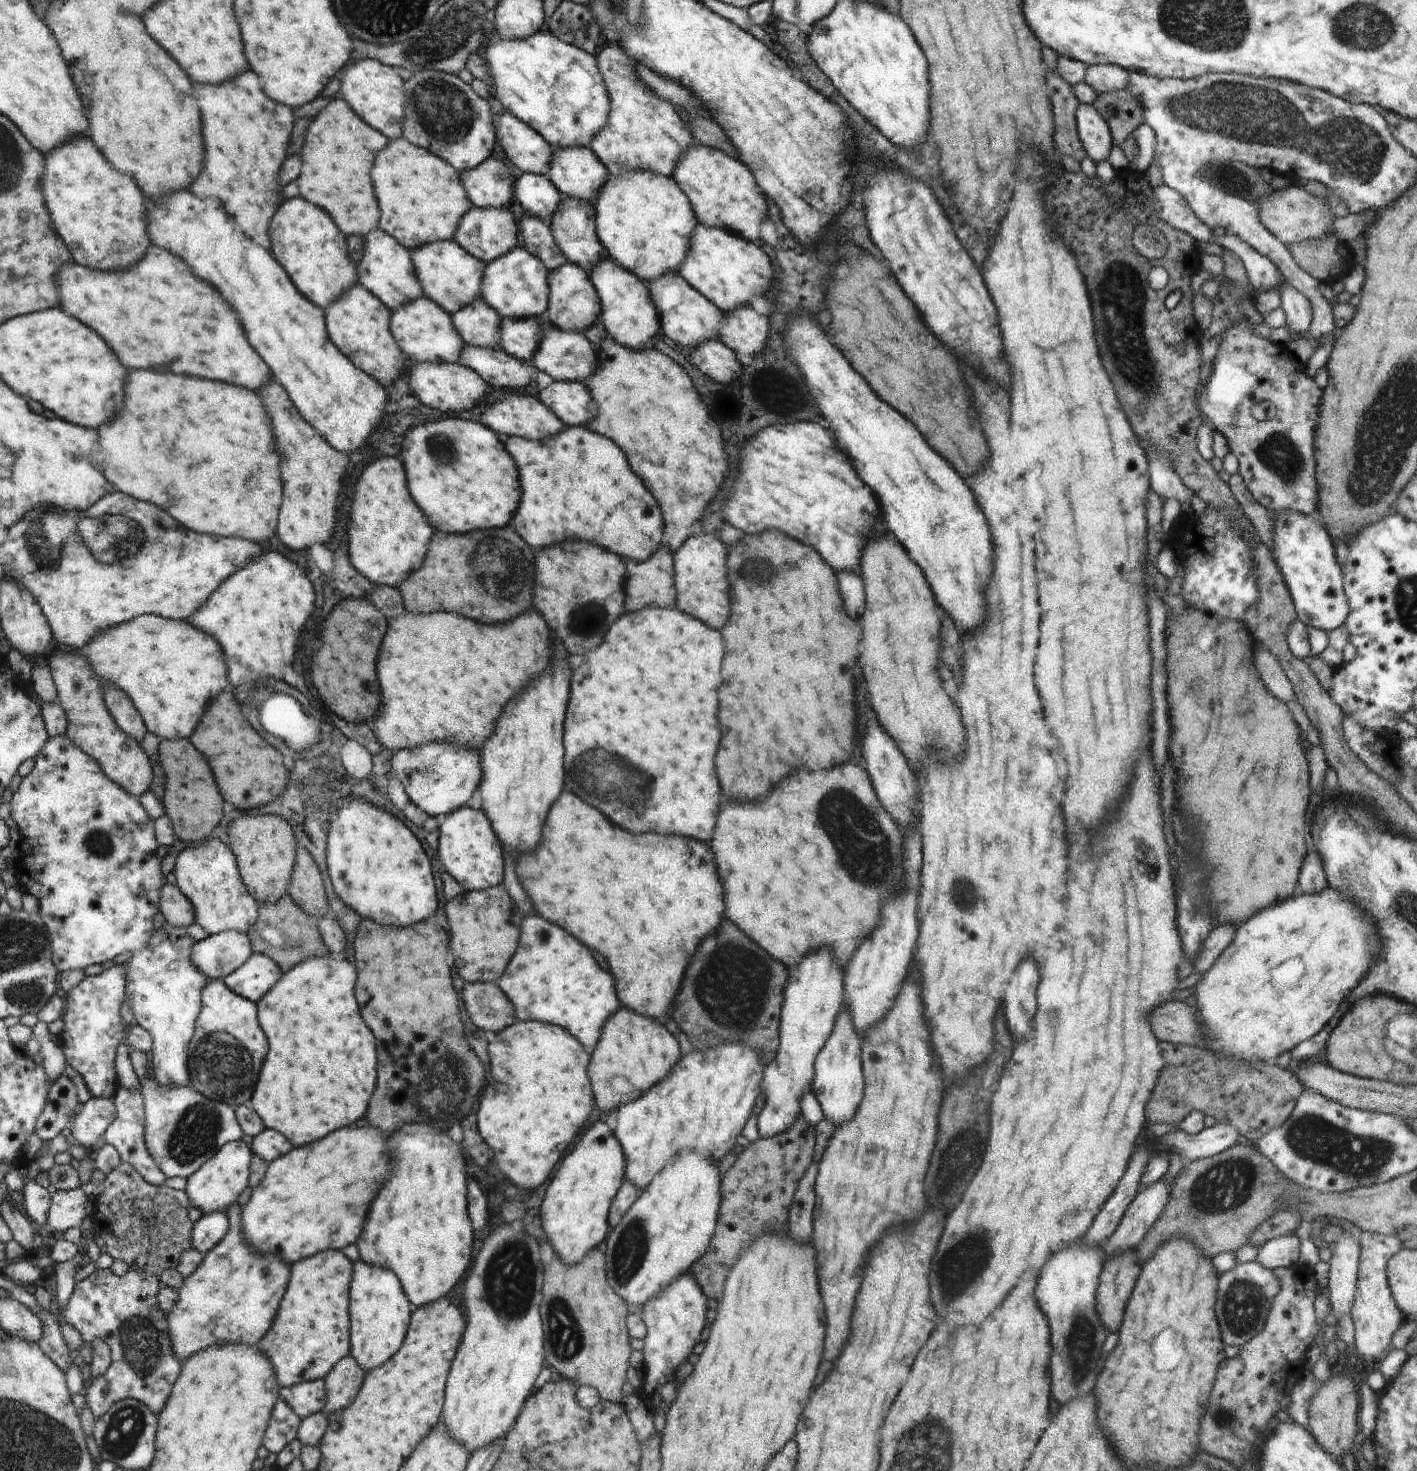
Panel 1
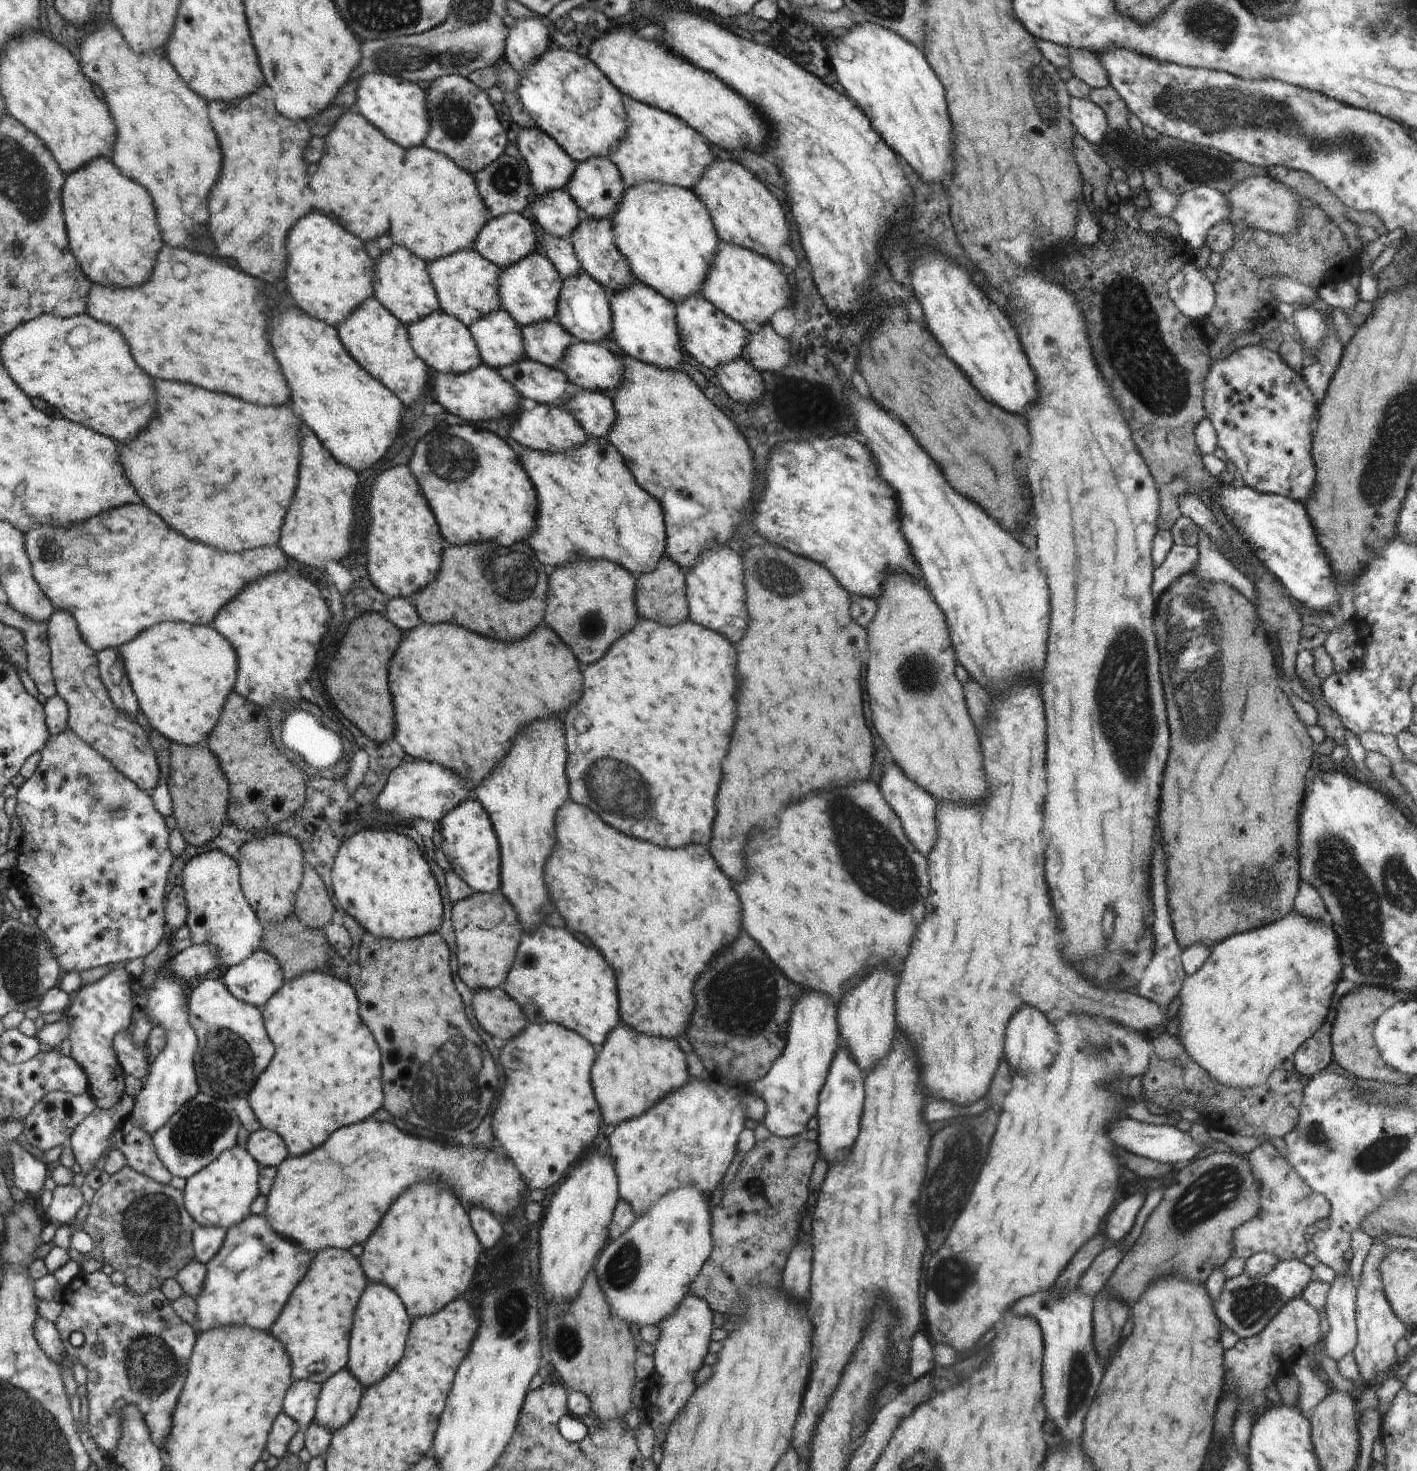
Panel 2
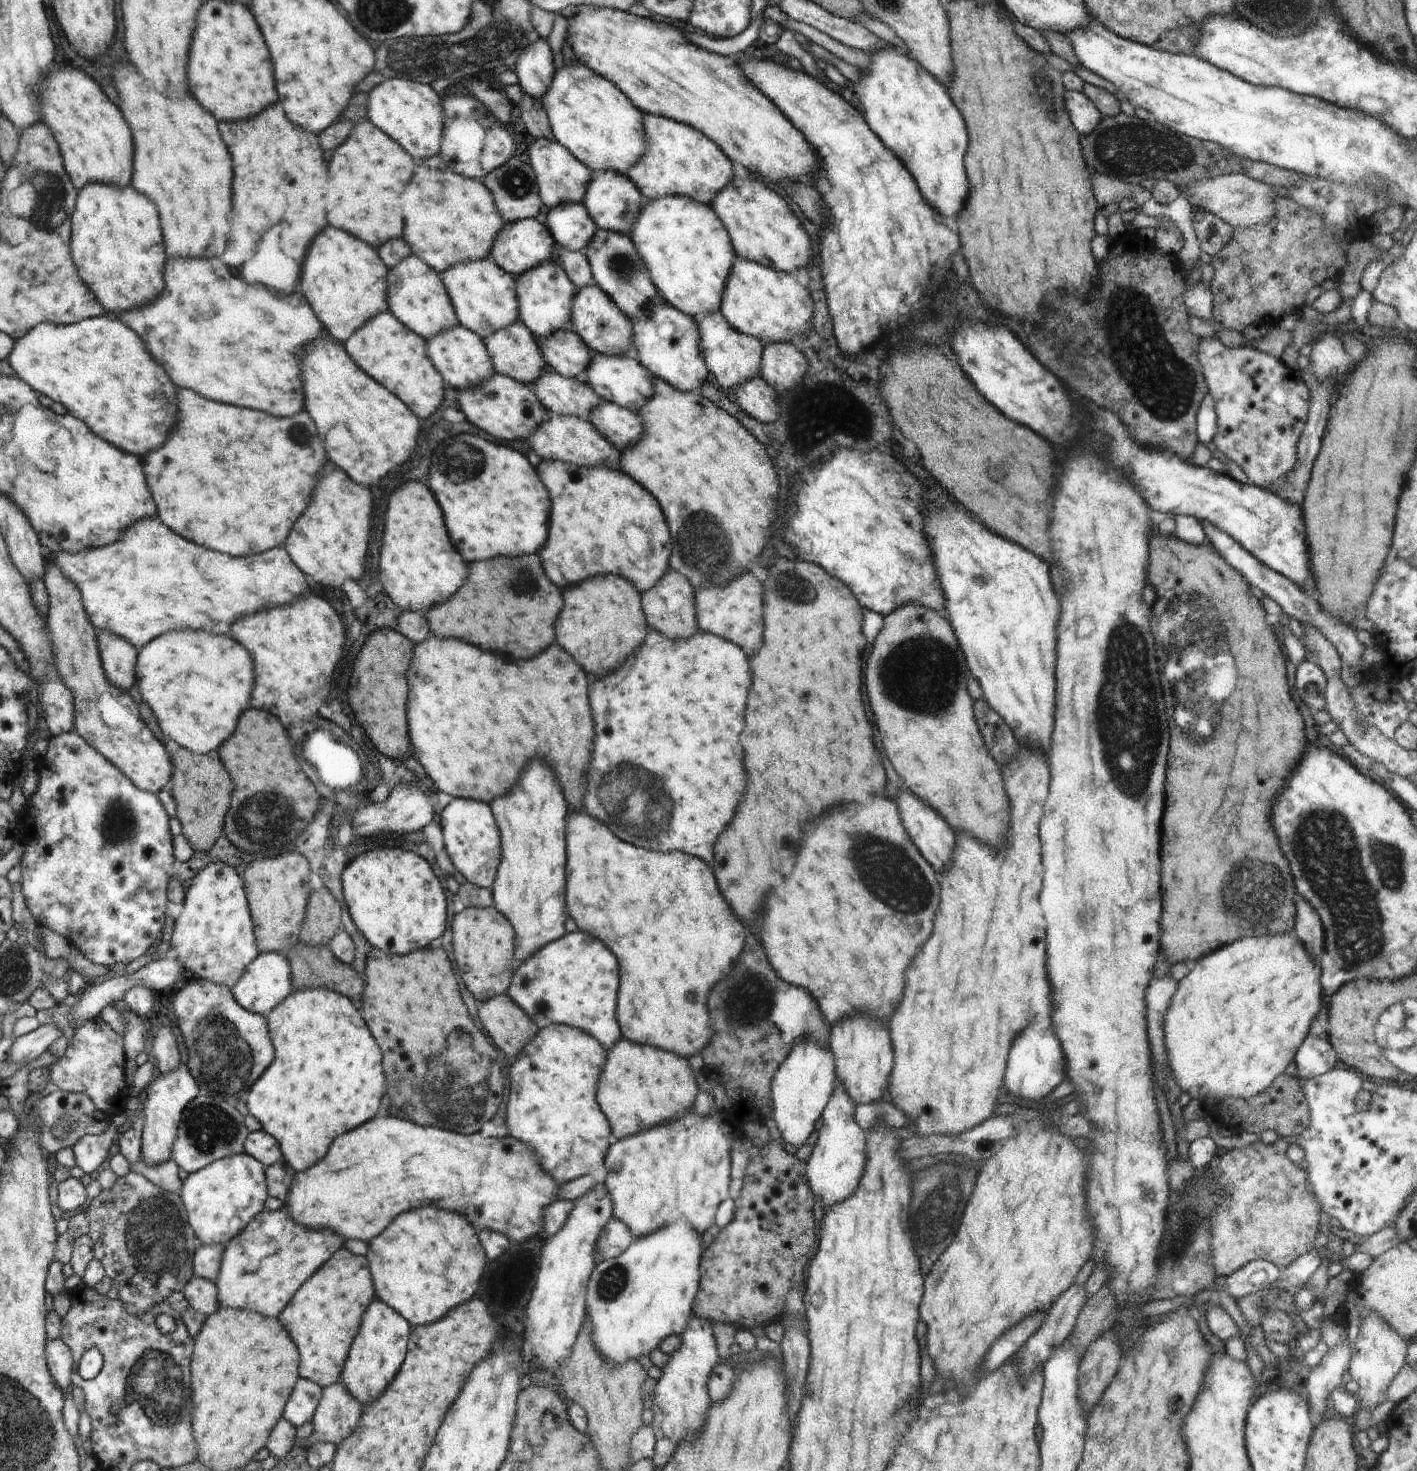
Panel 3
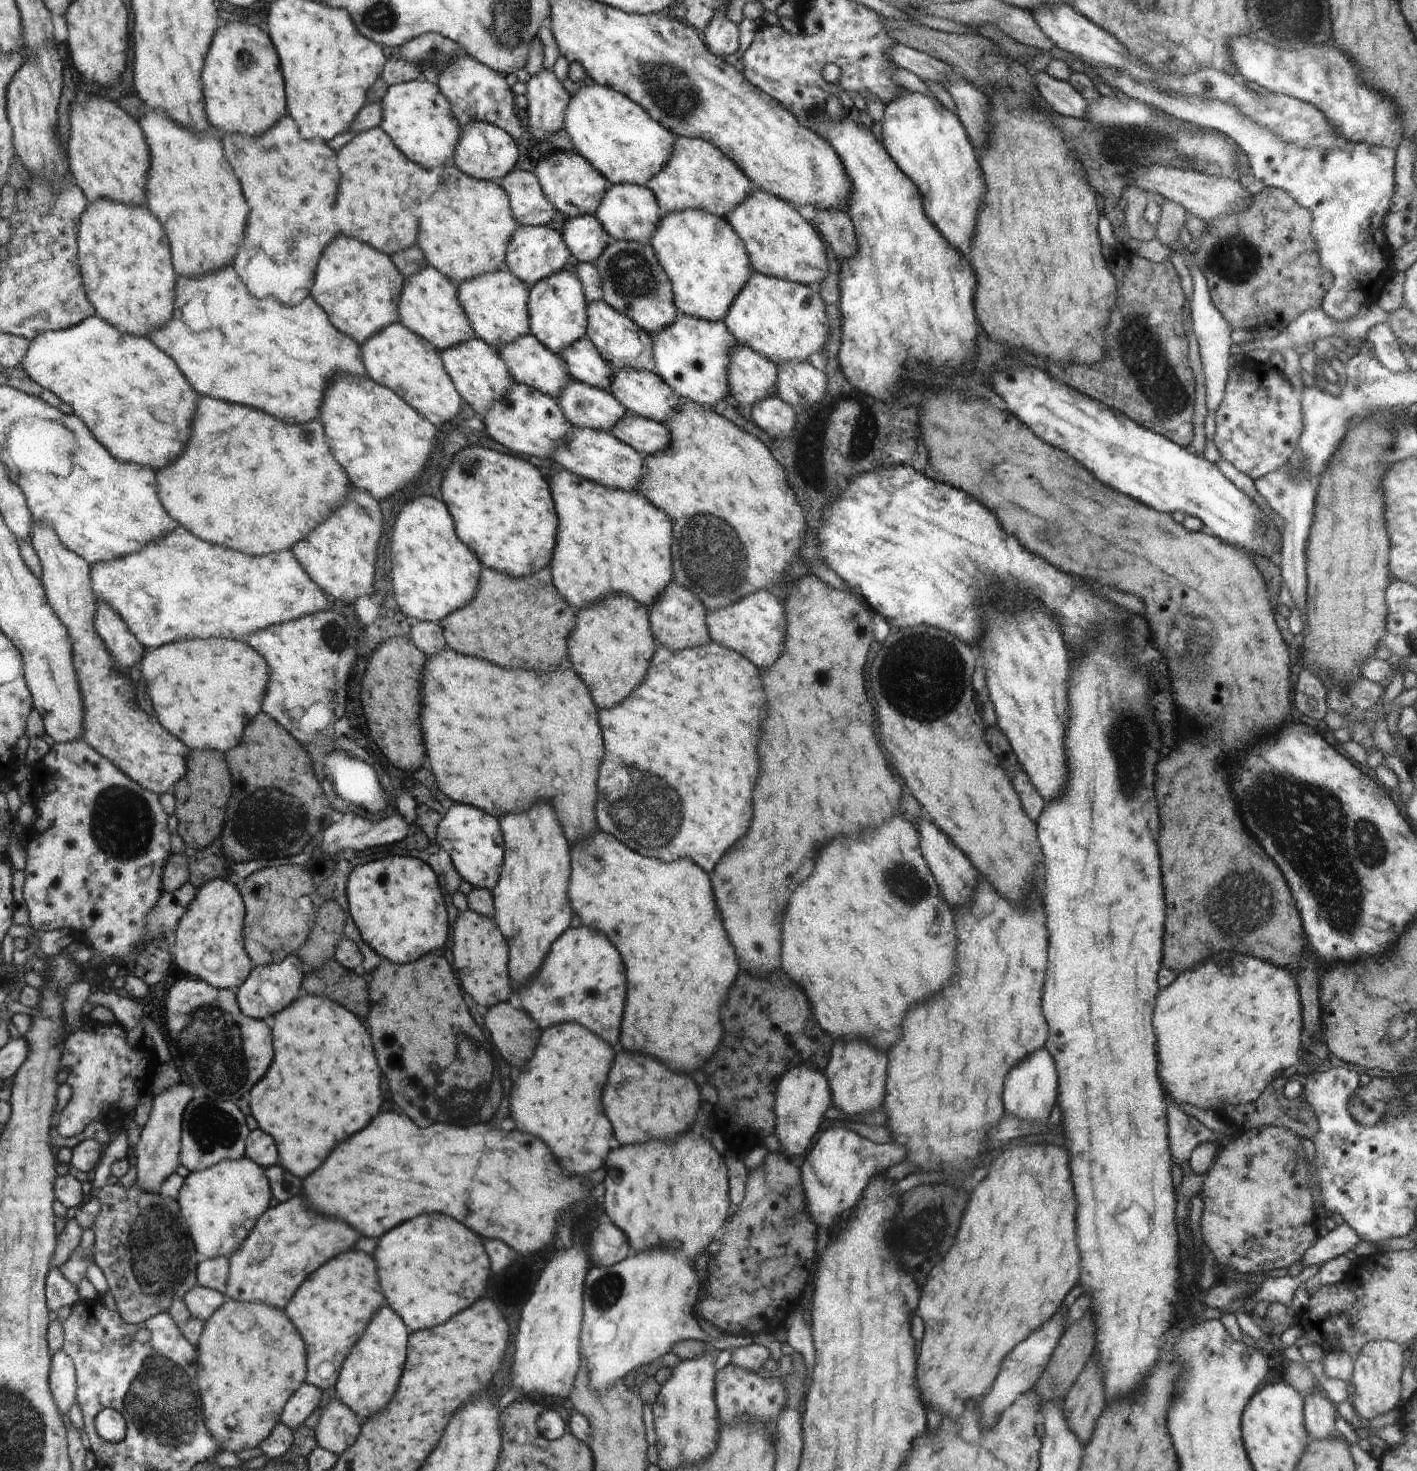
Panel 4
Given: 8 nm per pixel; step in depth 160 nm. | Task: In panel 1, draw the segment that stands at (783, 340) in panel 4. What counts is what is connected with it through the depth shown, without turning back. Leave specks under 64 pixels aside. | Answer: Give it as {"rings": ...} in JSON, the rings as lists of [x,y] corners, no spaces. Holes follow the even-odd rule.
{"rings":[[[700,222],[692,235],[687,260],[678,272],[692,288],[725,313],[751,306],[756,294],[766,297],[766,292],[772,284],[772,265],[760,246],[734,232],[720,227],[704,226]]]}

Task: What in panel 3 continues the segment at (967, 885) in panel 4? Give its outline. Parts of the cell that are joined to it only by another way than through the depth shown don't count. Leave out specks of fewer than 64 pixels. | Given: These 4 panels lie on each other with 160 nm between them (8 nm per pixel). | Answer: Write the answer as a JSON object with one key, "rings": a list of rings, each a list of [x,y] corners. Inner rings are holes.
{"rings":[[[902,792],[898,796],[898,810],[906,832],[910,834],[926,862],[936,872],[942,872],[942,868],[952,864],[956,842],[952,828],[940,816],[936,816],[930,806],[926,806],[910,792]]]}

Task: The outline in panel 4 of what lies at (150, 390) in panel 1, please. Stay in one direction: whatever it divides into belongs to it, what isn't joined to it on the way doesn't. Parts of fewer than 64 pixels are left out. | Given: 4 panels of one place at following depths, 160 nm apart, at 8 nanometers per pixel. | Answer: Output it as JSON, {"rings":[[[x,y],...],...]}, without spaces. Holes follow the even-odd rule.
{"rings":[[[204,396],[204,404],[200,404],[196,440],[192,440],[188,456],[160,472],[160,496],[164,496],[164,508],[168,508],[184,528],[196,532],[202,540],[256,556],[292,548],[318,524],[326,522],[332,512],[344,506],[350,492],[352,484],[330,454],[324,428],[318,420],[312,424],[284,424],[262,410],[208,396]]]}

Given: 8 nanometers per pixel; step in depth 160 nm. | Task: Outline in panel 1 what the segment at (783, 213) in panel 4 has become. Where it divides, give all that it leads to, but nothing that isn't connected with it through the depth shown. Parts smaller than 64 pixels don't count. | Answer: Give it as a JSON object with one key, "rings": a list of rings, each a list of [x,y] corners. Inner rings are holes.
{"rings":[[[694,144],[679,161],[672,178],[687,194],[697,220],[704,226],[734,232],[756,246],[764,243],[760,237],[760,224],[769,214],[766,200],[758,192],[749,168],[740,160],[721,150]]]}

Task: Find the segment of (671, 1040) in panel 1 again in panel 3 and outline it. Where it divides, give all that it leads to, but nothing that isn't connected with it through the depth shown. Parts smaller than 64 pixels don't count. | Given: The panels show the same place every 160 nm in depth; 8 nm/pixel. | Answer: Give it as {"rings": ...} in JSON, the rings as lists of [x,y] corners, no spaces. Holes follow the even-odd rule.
{"rings":[[[626,1038],[610,1052],[612,1060],[608,1060],[608,1072],[604,1072],[604,1084],[600,1084],[600,1104],[604,1104],[604,1112],[612,1120],[612,1134],[616,1138],[632,1136],[638,1128],[674,1120],[692,1108],[699,1090],[684,1058],[658,1048],[632,1044]]]}

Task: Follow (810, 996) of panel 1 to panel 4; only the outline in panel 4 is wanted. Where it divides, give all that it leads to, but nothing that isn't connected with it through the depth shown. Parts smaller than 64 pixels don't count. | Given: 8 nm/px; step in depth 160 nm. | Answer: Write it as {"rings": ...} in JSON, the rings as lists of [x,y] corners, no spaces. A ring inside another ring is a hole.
{"rings":[[[806,1063],[789,1069],[780,1076],[775,1104],[775,1134],[780,1141],[780,1148],[790,1160],[800,1163],[815,1144],[814,1136],[820,1133],[824,1114],[832,1106],[831,1090],[823,1071],[808,1068]]]}

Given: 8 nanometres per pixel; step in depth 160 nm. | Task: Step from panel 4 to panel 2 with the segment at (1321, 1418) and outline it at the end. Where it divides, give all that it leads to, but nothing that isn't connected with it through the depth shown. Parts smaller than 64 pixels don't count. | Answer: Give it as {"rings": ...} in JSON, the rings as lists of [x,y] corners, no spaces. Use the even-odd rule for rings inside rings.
{"rings":[[[1347,1271],[1343,1277],[1335,1277],[1327,1294],[1324,1310],[1330,1328],[1323,1341],[1326,1355],[1336,1362],[1352,1352],[1357,1343],[1356,1289]]]}

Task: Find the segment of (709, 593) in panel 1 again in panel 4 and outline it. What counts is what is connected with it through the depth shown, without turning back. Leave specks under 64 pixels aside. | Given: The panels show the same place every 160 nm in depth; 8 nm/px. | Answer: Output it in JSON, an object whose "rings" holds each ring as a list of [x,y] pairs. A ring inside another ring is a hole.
{"rings":[[[756,592],[741,601],[718,611],[708,611],[705,618],[710,640],[742,654],[752,664],[770,666],[784,652],[784,634],[786,634],[786,614],[784,608],[776,602],[770,592]]]}

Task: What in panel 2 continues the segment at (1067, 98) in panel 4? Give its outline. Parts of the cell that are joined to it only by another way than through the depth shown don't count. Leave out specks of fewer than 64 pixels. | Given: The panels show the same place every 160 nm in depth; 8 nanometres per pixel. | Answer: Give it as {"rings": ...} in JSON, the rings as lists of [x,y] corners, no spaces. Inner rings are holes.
{"rings":[[[1072,98],[1069,113],[1075,132],[1081,134],[1095,148],[1102,142],[1104,135],[1110,135],[1104,111],[1089,98]]]}

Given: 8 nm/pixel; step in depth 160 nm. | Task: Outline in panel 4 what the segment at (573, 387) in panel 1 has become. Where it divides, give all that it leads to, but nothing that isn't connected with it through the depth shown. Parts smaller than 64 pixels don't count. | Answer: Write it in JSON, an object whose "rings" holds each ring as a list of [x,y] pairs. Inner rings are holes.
{"rings":[[[630,412],[610,433],[646,456],[662,455],[673,444],[672,432],[666,424]]]}

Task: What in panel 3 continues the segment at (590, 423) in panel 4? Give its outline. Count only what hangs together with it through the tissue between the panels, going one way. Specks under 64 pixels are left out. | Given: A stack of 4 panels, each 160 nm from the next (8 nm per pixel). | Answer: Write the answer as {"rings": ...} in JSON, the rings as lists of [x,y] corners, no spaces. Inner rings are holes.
{"rings":[[[549,368],[530,387],[547,410],[582,420],[588,419],[601,400],[584,379],[567,378]]]}

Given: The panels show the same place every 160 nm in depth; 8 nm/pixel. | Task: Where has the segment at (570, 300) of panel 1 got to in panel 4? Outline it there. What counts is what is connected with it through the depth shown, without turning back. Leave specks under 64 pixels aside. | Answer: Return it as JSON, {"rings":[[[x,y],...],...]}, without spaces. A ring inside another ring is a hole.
{"rings":[[[604,300],[587,304],[587,336],[601,356],[613,368],[631,368],[637,371],[655,372],[651,335],[640,328],[630,317],[617,312]]]}

